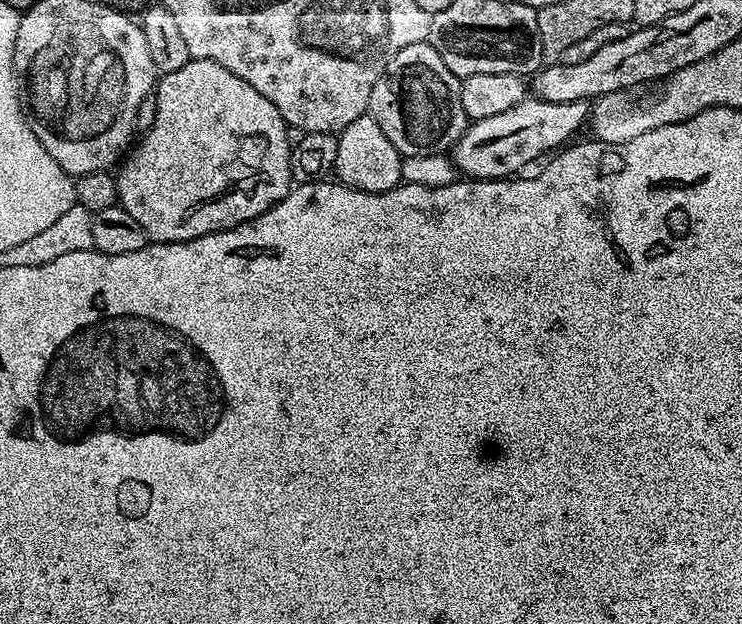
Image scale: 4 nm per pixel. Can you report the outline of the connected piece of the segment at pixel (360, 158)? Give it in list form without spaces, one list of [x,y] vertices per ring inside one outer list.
[[[371,114],[354,118],[350,126],[343,128],[336,136],[338,142],[338,158],[334,176],[347,188],[363,192],[388,192],[402,182],[402,166],[404,165],[400,151],[382,134],[382,126]]]

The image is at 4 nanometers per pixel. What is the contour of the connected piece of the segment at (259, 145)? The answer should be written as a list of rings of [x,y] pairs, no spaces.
[[[189,58],[186,66],[182,66],[182,70],[163,73],[157,79],[154,95],[158,102],[158,114],[154,114],[154,126],[150,126],[150,130],[139,137],[140,145],[138,145],[138,140],[135,147],[127,153],[123,163],[119,165],[120,172],[115,173],[116,198],[119,207],[124,208],[126,214],[130,214],[134,222],[138,222],[138,226],[142,226],[149,241],[157,244],[177,244],[187,240],[196,240],[211,232],[223,232],[225,228],[236,228],[240,224],[253,220],[255,216],[261,216],[266,209],[274,207],[290,191],[290,185],[293,183],[292,145],[286,138],[288,125],[284,123],[282,114],[278,114],[274,102],[262,98],[262,94],[258,94],[258,90],[254,90],[250,82],[242,82],[238,74],[230,74],[230,70],[226,70],[226,66],[218,66],[218,62]]]

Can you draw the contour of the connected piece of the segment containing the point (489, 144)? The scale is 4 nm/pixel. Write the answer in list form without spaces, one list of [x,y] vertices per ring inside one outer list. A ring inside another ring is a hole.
[[[525,98],[518,102],[518,106],[502,110],[502,114],[471,121],[456,145],[450,149],[450,159],[465,177],[474,180],[512,178],[523,173],[527,169],[524,167],[534,163],[539,156],[547,157],[553,150],[567,145],[583,124],[585,127],[589,116],[590,104],[587,100],[546,102]]]

